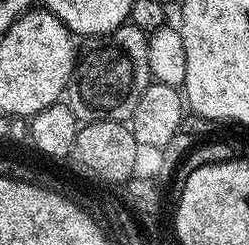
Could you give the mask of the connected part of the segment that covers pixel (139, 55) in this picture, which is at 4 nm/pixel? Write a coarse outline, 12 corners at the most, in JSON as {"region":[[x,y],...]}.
{"region":[[120,26],[76,64],[78,123],[128,123],[153,82],[149,34]]}

